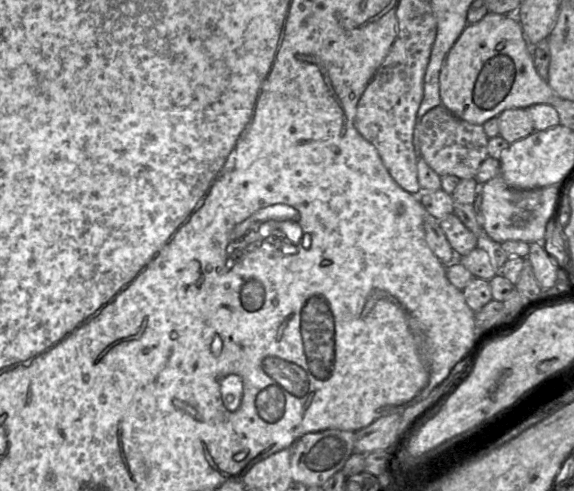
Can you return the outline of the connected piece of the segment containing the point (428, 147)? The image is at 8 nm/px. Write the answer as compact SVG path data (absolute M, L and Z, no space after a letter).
M442 104L423 115L420 120L419 136L419 158L422 158L440 177L454 175L460 179L474 178L481 163L488 157L487 144L489 138L483 130L483 125L471 124L456 117Z

